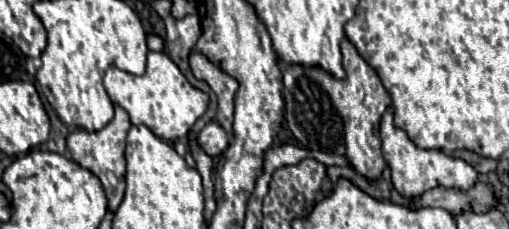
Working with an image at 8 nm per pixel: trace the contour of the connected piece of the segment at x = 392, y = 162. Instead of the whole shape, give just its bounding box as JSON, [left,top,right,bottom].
[379,106,477,198]

